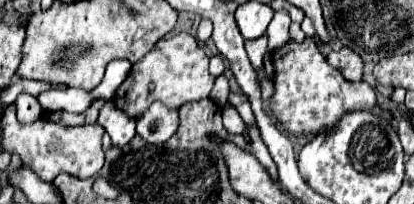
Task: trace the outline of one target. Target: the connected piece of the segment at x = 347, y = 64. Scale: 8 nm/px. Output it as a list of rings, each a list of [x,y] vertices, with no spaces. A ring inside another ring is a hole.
[[[343,47],[341,51],[333,51],[333,53],[327,57],[327,61],[329,61],[331,67],[339,69],[347,81],[359,81],[359,79],[361,79],[363,61],[361,61],[361,57],[359,57],[355,51]]]

